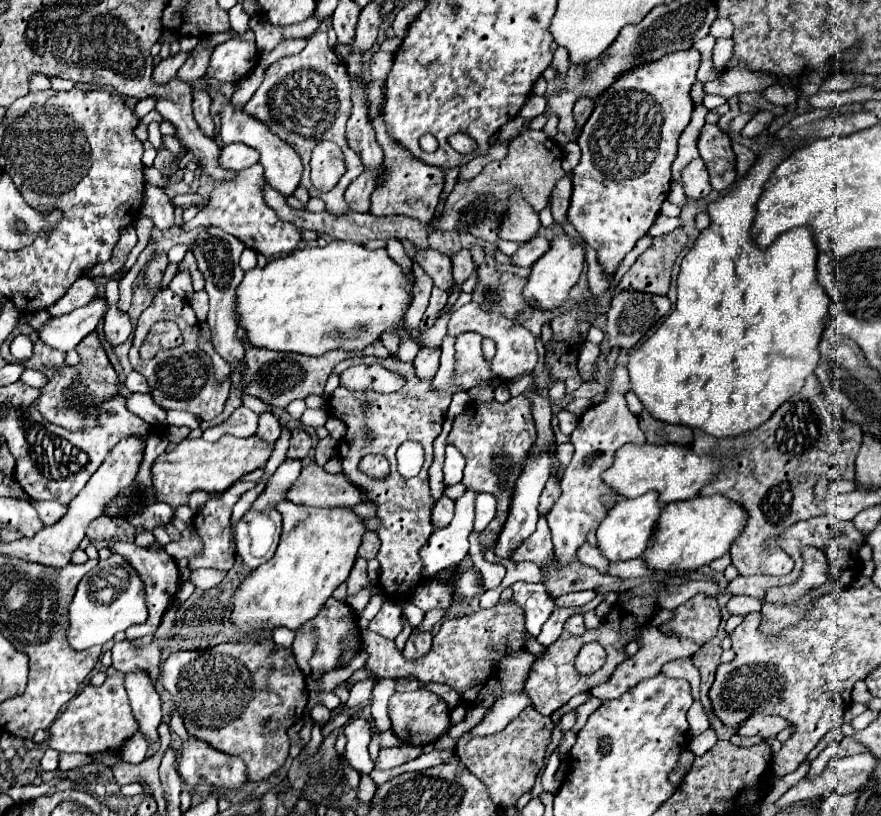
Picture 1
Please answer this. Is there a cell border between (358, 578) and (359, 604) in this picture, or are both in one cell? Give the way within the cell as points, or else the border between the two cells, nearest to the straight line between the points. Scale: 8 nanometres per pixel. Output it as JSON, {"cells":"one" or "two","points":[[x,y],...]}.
{"cells":"two","points":[[349,595],[356,595],[359,591],[363,591],[365,587],[370,587]]}

